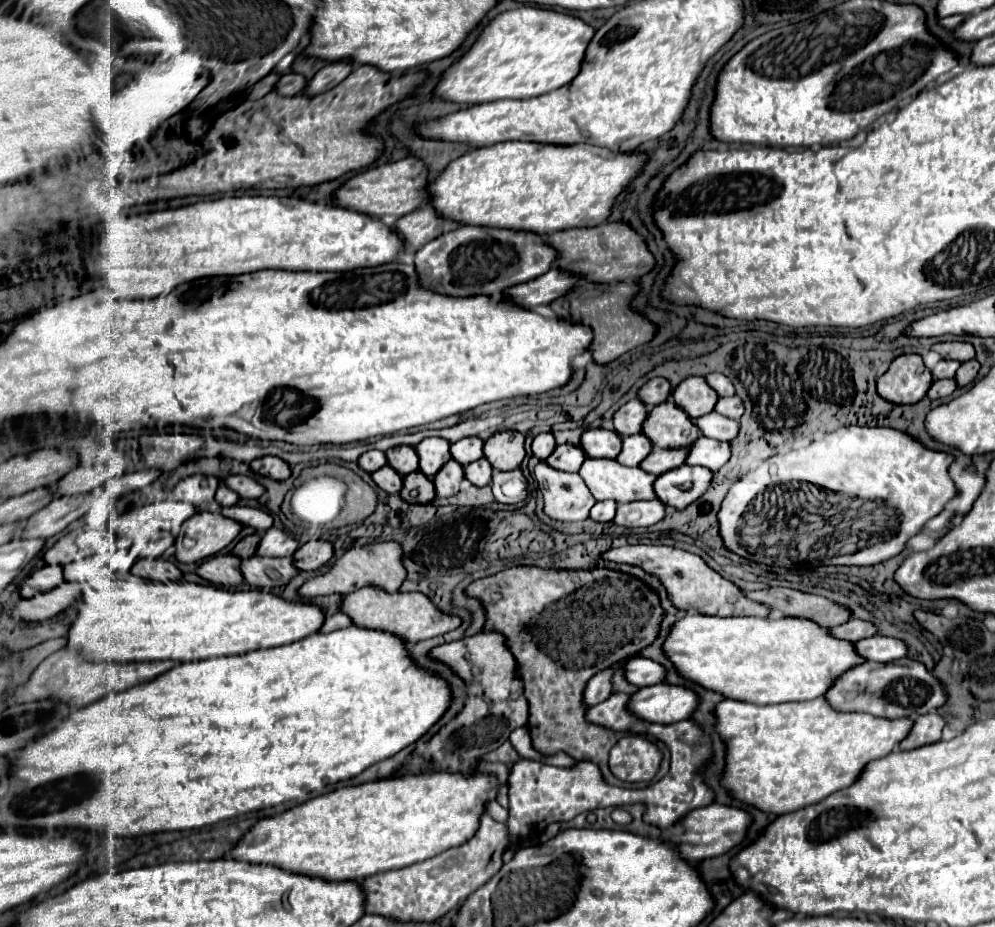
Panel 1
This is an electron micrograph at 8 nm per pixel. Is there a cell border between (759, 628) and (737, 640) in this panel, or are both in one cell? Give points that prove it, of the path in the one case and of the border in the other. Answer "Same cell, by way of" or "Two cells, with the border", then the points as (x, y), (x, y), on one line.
Same cell, by way of (748, 639)

